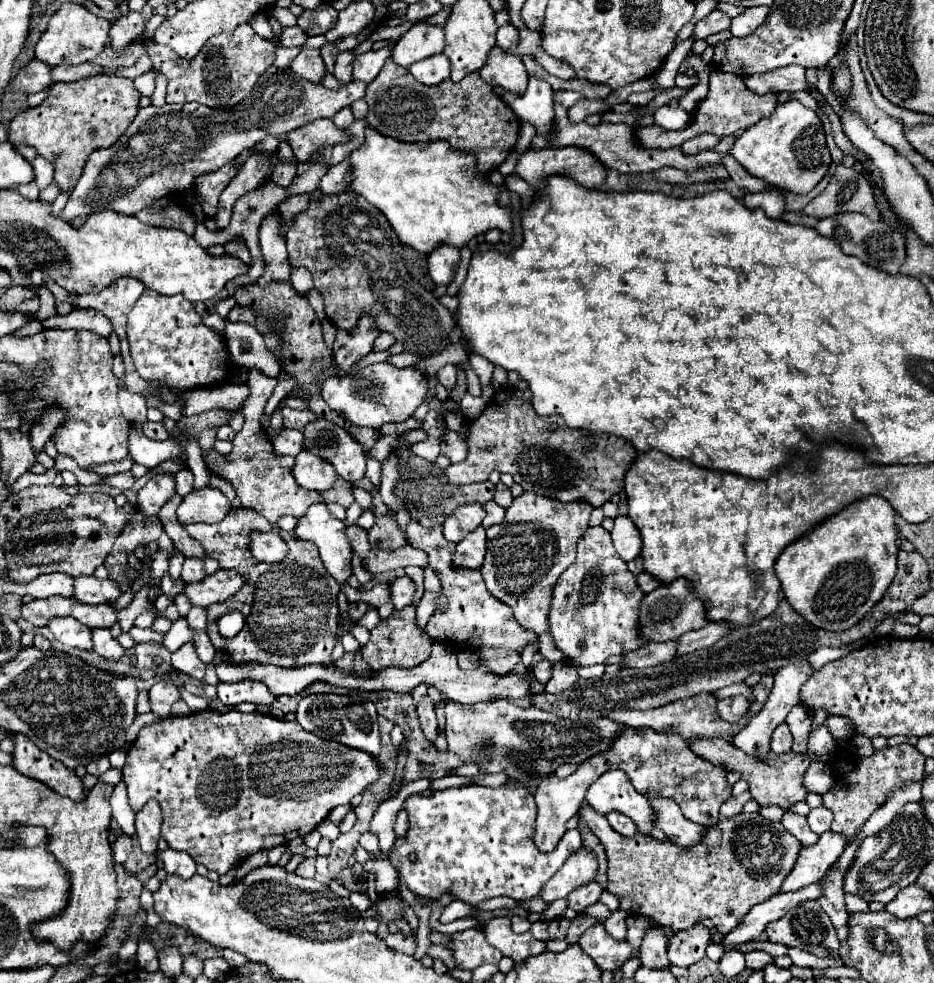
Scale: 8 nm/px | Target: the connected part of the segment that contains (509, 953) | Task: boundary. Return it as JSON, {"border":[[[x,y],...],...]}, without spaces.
{"border":[[[496,917],[488,923],[486,931],[486,941],[500,949],[504,957],[510,957],[514,963],[522,963],[526,961],[530,955],[538,955],[538,953],[546,953],[546,943],[534,939],[530,933],[524,935],[516,935],[510,929],[510,919],[504,917]]]}

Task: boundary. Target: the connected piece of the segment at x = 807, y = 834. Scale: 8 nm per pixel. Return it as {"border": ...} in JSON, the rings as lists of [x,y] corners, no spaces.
{"border":[[[790,809],[784,811],[782,825],[786,827],[786,831],[790,831],[790,835],[794,835],[802,843],[802,847],[810,847],[810,845],[814,845],[818,841],[818,835],[810,831],[808,821],[802,815],[792,813]]]}

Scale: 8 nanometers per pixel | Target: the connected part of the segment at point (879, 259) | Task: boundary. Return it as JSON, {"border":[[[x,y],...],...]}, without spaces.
{"border":[[[840,213],[840,215],[834,215],[834,217],[826,217],[826,219],[818,221],[816,231],[820,235],[836,241],[846,255],[854,255],[854,257],[862,259],[866,265],[882,269],[882,271],[892,273],[892,275],[896,275],[900,271],[900,265],[906,259],[904,237],[898,231],[892,231],[888,225],[884,225],[880,221],[878,223],[870,221],[862,213]]]}

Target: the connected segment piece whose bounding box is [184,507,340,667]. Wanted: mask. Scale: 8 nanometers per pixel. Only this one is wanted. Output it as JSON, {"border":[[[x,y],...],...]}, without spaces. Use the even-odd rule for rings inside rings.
{"border":[[[242,507],[230,511],[220,523],[214,523],[214,525],[196,523],[196,525],[186,525],[184,529],[192,539],[196,539],[204,547],[208,557],[212,557],[220,563],[222,569],[234,569],[246,581],[246,585],[232,599],[206,607],[206,615],[208,615],[208,629],[206,631],[208,631],[210,641],[216,649],[224,649],[226,653],[230,653],[230,657],[234,661],[260,661],[260,663],[270,663],[270,665],[280,665],[280,667],[302,667],[302,665],[310,665],[310,663],[334,665],[330,653],[336,645],[336,639],[334,639],[334,631],[338,625],[338,619],[336,619],[338,599],[336,597],[338,597],[340,585],[332,579],[332,575],[322,565],[322,559],[318,555],[318,547],[314,547],[314,543],[296,539],[292,533],[280,531],[278,525],[266,521],[256,511],[242,509]],[[252,531],[262,531],[262,533],[264,531],[276,531],[276,533],[280,533],[286,539],[286,543],[290,545],[286,559],[282,559],[282,563],[272,563],[272,565],[258,563],[248,549]],[[234,609],[246,617],[246,623],[244,623],[244,629],[234,639],[224,639],[224,637],[220,637],[220,633],[216,629],[216,621]]]}

